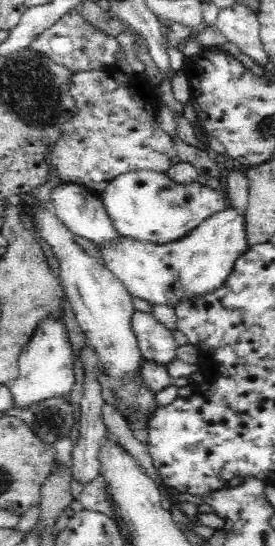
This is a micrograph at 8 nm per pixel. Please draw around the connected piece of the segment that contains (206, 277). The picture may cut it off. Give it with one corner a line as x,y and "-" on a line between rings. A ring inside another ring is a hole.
228,206
207,217
204,222
177,241
156,244
121,236
116,240
99,244
97,249
101,253
105,266
124,283
134,297
145,299
150,304
174,307
178,301
212,292
216,287
223,285
228,276
233,273
237,258
241,257
249,247
245,231
245,213
239,212
233,206

